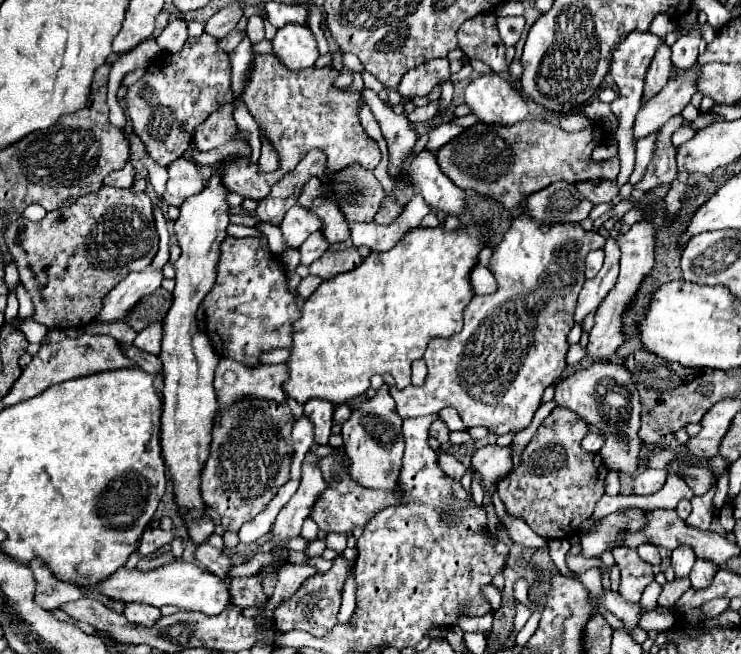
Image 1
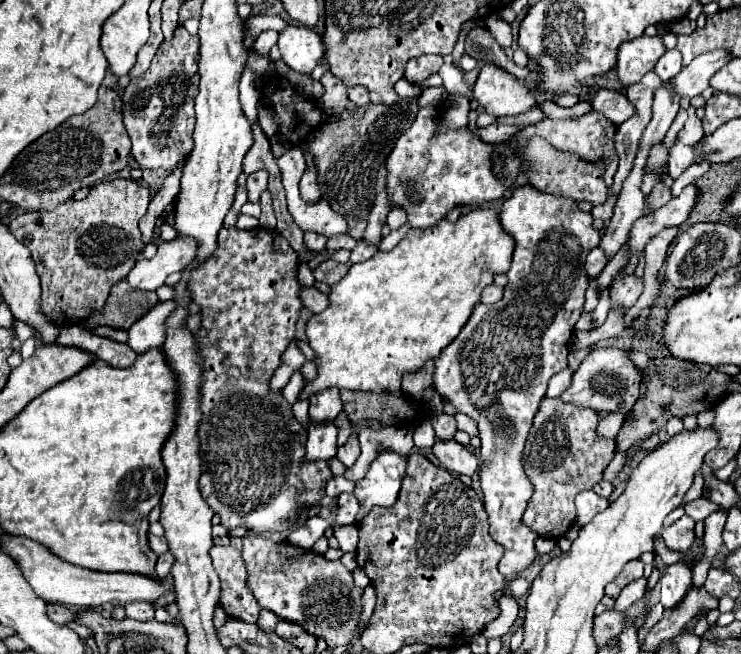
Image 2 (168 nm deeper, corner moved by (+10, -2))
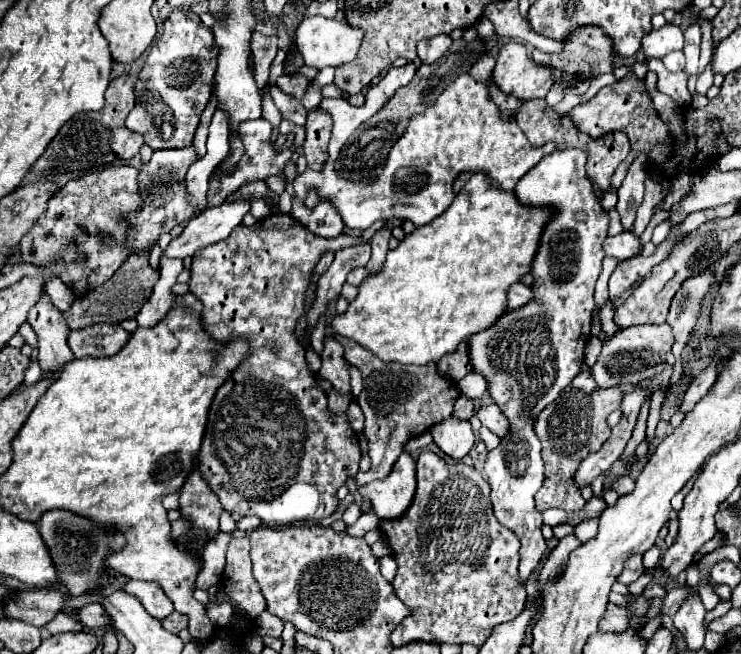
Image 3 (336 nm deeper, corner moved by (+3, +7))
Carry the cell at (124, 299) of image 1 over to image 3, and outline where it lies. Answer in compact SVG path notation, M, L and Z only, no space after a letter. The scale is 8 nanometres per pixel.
M235 199L235 201L225 201L219 207L201 211L187 223L183 233L169 243L165 255L183 259L193 255L201 247L227 239L229 233L237 225L241 225L249 209L251 209L251 199Z

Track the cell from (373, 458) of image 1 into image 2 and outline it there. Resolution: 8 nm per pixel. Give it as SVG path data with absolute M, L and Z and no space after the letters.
M380 450L366 470L366 476L356 482L354 496L360 502L356 522L360 522L372 506L392 506L400 492L400 482L406 474L406 458L392 452Z

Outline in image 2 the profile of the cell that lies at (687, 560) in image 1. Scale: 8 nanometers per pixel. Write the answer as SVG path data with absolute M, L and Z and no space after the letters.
M676 562L666 566L666 570L662 572L660 578L660 602L664 608L672 608L676 606L682 596L686 594L686 590L692 584L692 570L690 566Z

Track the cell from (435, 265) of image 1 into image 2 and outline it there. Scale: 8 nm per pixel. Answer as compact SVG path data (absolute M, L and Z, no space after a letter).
M478 208L460 216L454 224L440 220L436 228L412 228L408 238L400 240L390 252L378 252L370 260L352 264L348 276L330 286L328 308L314 314L306 322L306 338L316 352L316 378L308 380L298 398L308 398L326 388L398 392L402 372L424 366L428 358L436 358L462 330L472 306L480 302L484 286L492 284L494 274L510 268L514 240L500 228L494 208Z

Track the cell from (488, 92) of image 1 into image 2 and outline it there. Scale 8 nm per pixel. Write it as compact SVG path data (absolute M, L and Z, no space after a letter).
M484 64L472 94L480 110L492 116L514 116L536 106L532 90L494 64Z

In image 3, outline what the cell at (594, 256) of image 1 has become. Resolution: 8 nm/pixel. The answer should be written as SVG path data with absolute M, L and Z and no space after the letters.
M623 231L623 233L615 235L615 237L607 237L603 241L603 249L605 249L607 255L613 255L613 257L625 261L625 259L631 259L633 255L639 255L643 245L641 245L637 235Z

